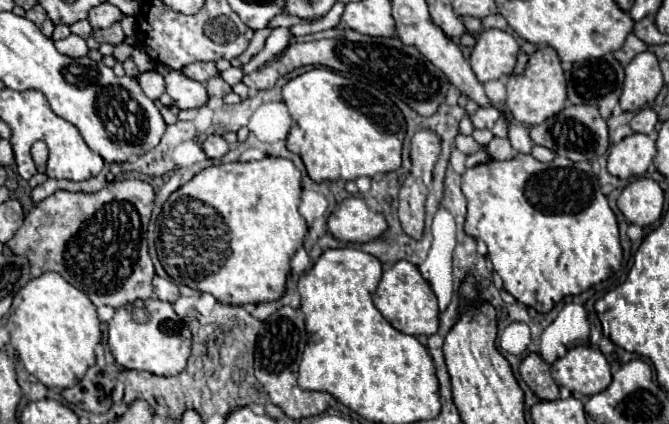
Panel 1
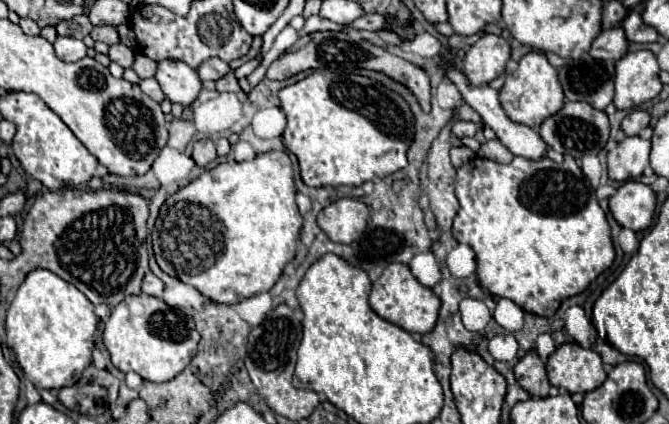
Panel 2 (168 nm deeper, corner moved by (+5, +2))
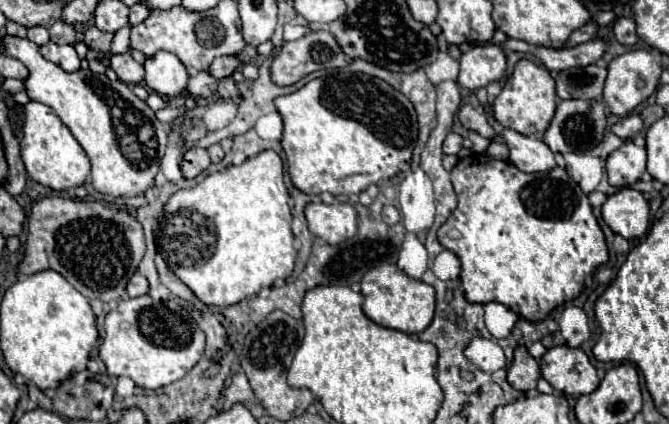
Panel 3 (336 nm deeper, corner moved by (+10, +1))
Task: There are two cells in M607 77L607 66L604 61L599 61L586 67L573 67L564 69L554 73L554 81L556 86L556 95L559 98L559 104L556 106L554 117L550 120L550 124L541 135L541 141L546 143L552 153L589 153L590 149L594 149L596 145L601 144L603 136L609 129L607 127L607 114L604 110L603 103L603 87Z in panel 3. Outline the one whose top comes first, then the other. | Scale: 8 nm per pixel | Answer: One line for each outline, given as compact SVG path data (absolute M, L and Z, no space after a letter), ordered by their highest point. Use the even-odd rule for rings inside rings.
M604 61L558 71L554 73L556 95L559 100L601 101L606 77L607 66Z
M583 99L559 100L554 117L541 135L552 153L589 153L596 145L601 144L607 127L607 114L601 101L584 101Z

